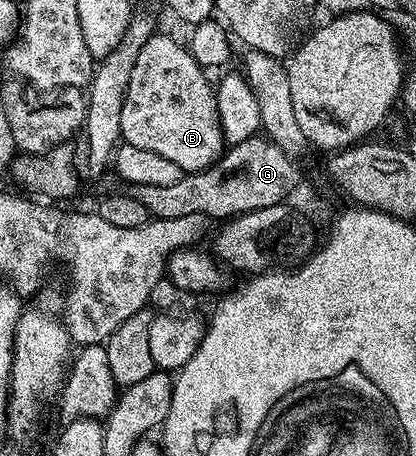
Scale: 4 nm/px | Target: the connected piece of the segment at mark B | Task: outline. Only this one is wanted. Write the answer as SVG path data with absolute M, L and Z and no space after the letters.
M162 32L153 34L139 51L139 58L131 68L129 83L121 112L121 137L135 148L159 152L167 160L179 164L182 172L205 170L221 157L227 143L217 115L217 96L214 87L205 79L206 71L197 63L190 51Z

